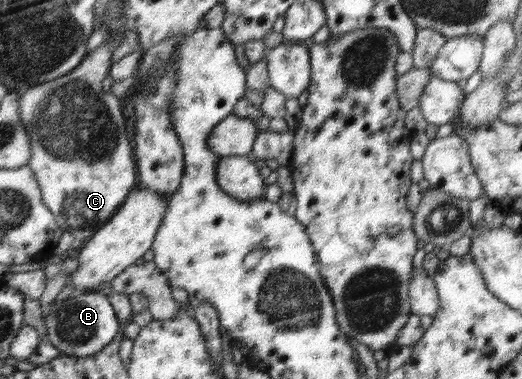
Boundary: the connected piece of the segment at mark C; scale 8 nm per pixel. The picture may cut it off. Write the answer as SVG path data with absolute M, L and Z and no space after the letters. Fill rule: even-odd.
M102 44L89 52L75 71L48 84L20 92L18 114L31 138L32 156L27 165L32 169L36 180L39 180L39 188L43 189L44 204L55 213L60 228L66 232L96 232L119 210L127 200L128 192L136 184L136 164L132 160L132 148L128 142L120 102L112 93L102 90L102 80L110 70L110 58L111 45Z

